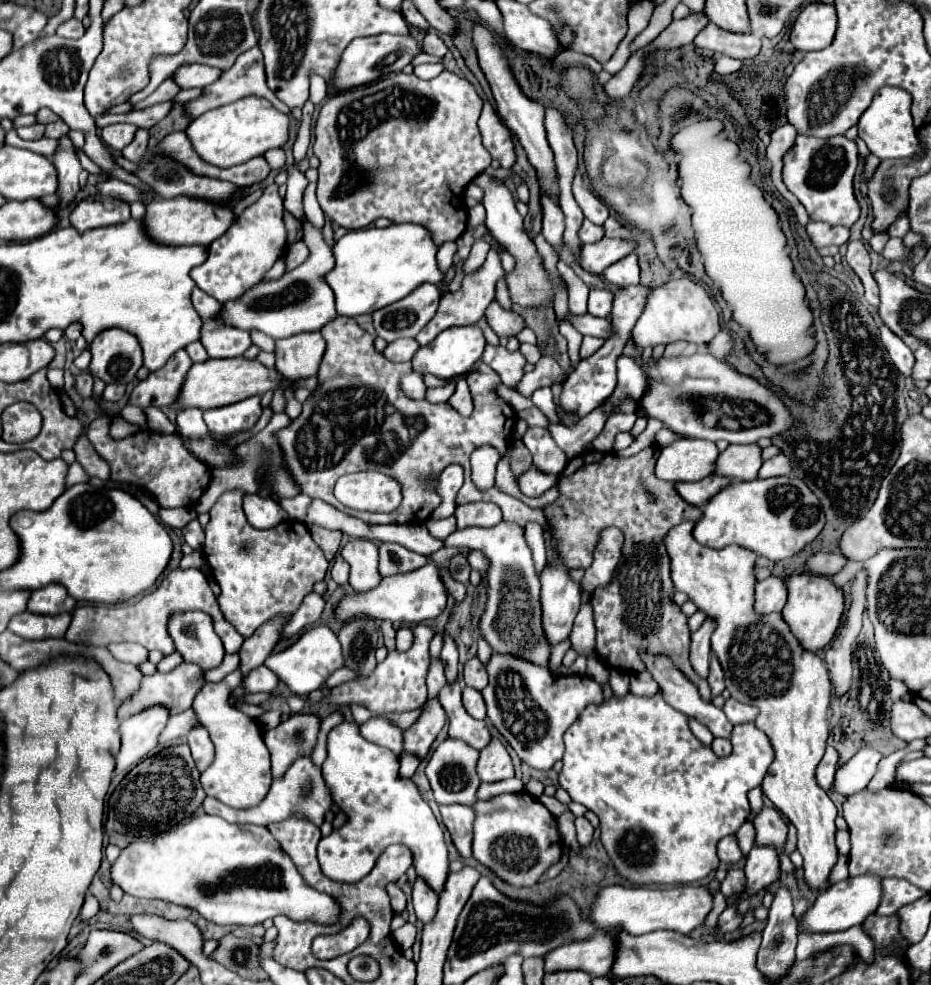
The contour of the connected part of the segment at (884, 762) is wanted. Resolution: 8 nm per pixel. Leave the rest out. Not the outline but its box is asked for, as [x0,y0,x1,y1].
[867,752,906,793]

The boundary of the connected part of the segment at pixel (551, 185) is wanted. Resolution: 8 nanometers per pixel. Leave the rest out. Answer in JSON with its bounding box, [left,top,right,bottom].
[472,26,558,196]

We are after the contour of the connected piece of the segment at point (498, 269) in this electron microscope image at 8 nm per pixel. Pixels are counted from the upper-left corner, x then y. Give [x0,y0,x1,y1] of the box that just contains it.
[414,248,504,346]

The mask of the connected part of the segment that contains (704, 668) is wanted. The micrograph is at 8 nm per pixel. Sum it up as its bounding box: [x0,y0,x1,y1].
[690,618,714,678]

